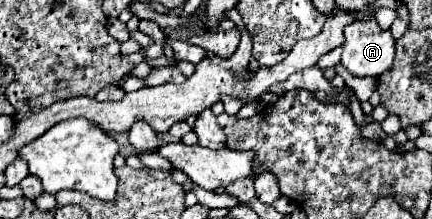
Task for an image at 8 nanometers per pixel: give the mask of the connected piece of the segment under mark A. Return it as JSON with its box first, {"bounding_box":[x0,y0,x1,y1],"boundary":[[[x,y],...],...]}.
{"bounding_box":[341,19,395,77],"boundary":[[[375,19],[373,21],[355,21],[345,27],[345,43],[343,43],[343,55],[341,63],[343,67],[355,75],[355,77],[379,77],[381,73],[389,71],[395,57],[395,39],[389,31],[381,29]]]}

